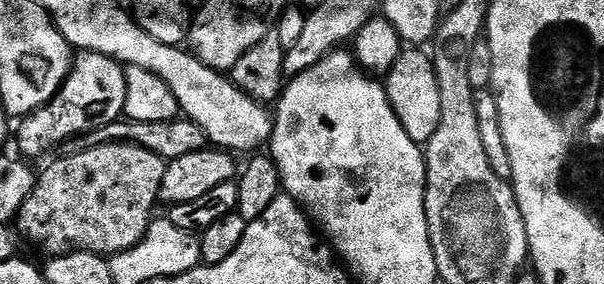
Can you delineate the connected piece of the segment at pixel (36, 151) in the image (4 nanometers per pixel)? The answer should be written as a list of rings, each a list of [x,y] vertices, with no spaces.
[[[79,53],[73,59],[70,75],[62,81],[58,95],[47,106],[26,115],[17,123],[18,150],[23,159],[42,158],[71,138],[80,138],[101,126],[119,121],[126,112],[126,67],[108,56]]]

